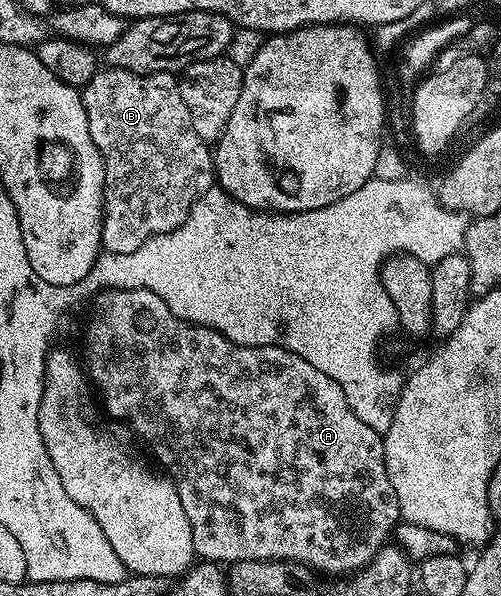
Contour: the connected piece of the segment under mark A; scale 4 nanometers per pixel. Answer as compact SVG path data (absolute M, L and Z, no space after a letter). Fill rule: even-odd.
M102 289L100 293L92 298L92 301L93 314L90 315L89 322L85 325L85 357L83 353L83 364L88 372L90 382L94 390L99 394L99 401L103 406L104 412L114 421L127 423L130 430L140 440L142 437L149 444L149 449L153 452L154 457L152 457L152 460L154 462L157 460L159 464L166 465L166 467L161 467L167 470L169 480L173 482L173 486L179 491L179 499L183 499L183 511L187 511L187 523L191 523L193 551L202 562L298 561L299 564L305 565L308 569L314 570L318 574L329 573L325 575L348 575L357 572L358 569L362 569L367 563L371 563L371 559L390 540L391 534L402 520L401 512L399 511L399 499L395 499L395 487L391 487L391 479L387 475L385 443L382 434L376 433L371 427L367 427L367 423L363 423L363 419L359 419L359 415L355 415L355 411L351 411L351 407L341 390L341 385L335 383L335 379L323 375L323 371L318 371L316 367L311 367L311 363L307 363L307 359L303 359L299 355L295 355L278 345L237 345L234 341L229 341L225 338L219 331L208 329L202 325L192 325L190 321L179 319L171 311L171 307L167 307L167 303L163 303L163 299L159 299L159 295L155 295L146 289Z

